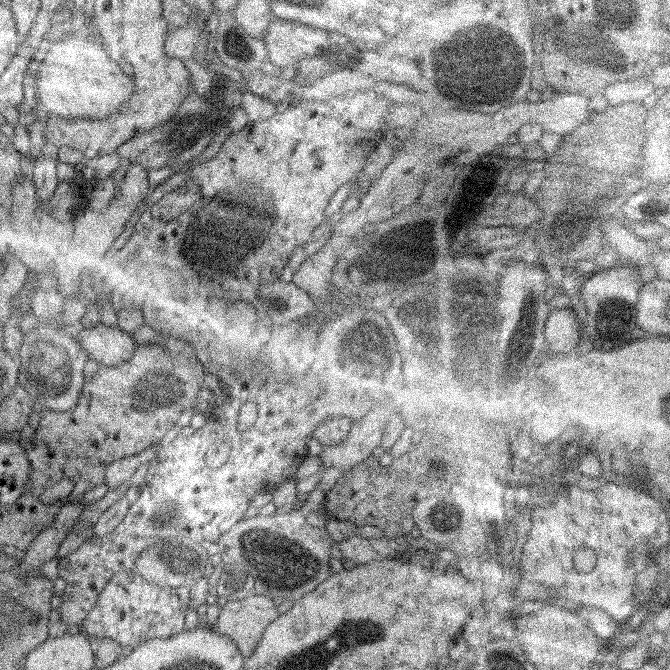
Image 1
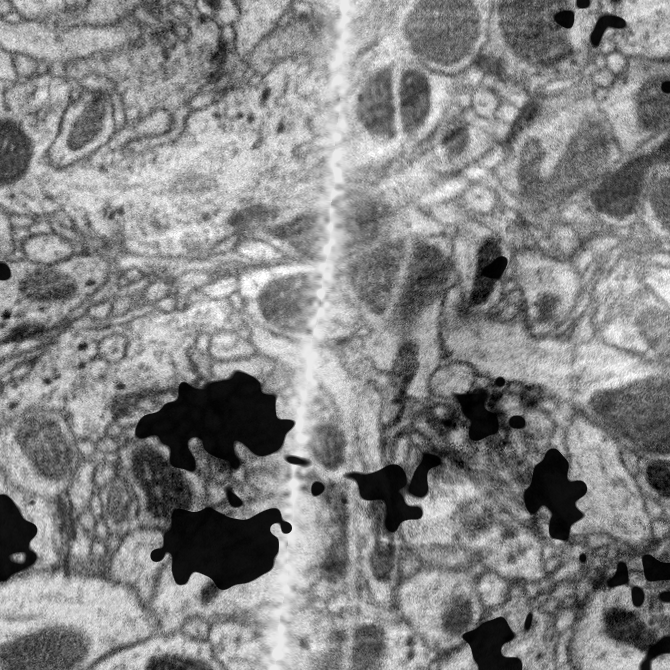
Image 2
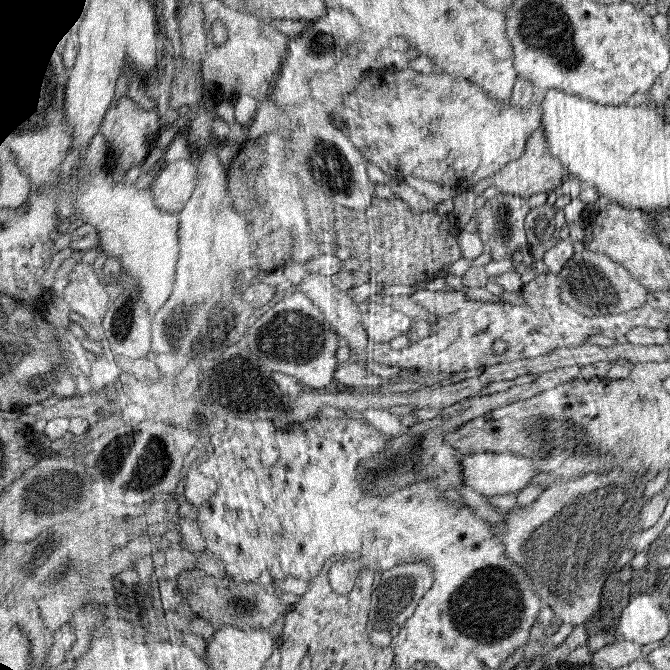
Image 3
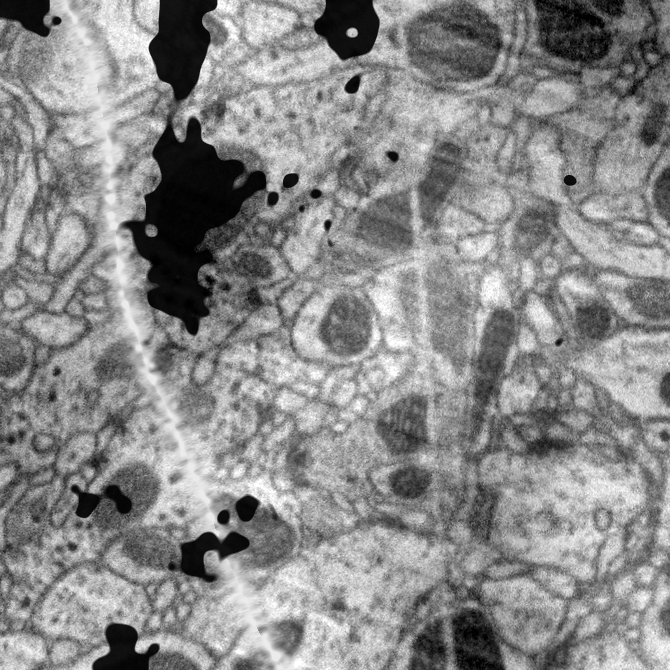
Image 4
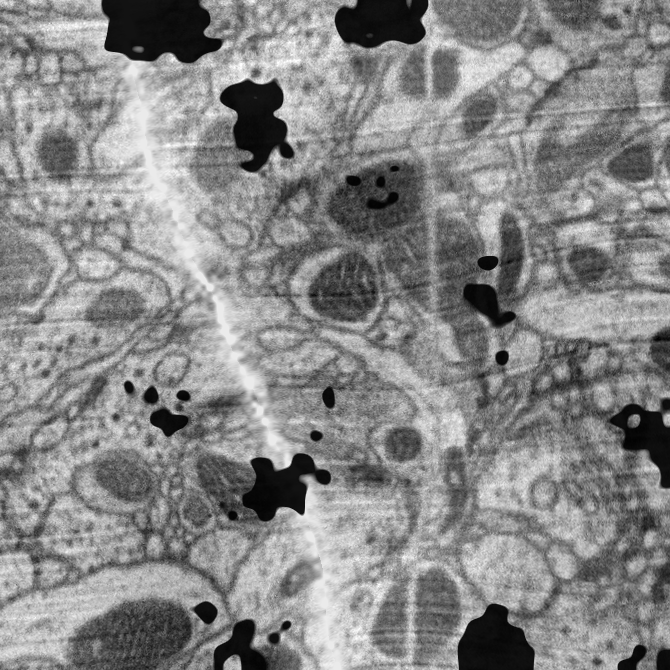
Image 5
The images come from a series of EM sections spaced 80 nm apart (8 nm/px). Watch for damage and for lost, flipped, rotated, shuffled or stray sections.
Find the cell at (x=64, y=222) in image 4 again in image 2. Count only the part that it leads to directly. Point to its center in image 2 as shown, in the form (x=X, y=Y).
(x=88, y=125)

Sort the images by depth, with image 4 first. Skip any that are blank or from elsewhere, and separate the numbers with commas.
4, 1, 5, 2, 3

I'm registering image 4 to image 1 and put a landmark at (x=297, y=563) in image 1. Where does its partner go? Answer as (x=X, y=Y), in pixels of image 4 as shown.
(x=266, y=536)

